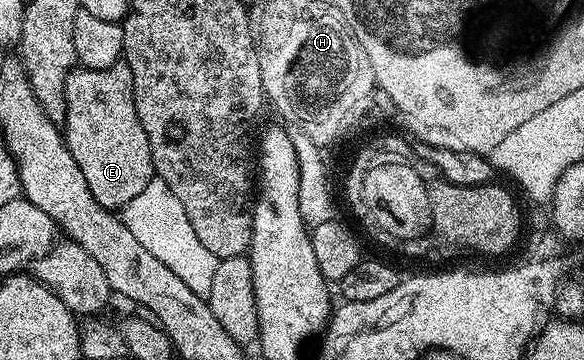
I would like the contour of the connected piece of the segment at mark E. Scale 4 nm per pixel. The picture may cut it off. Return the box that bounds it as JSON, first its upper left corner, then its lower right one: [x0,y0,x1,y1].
[62,60,154,211]

